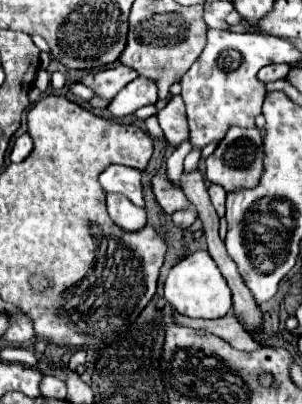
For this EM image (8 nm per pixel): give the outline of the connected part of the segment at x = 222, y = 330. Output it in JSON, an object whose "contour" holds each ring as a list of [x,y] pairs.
{"contour":[[[178,315],[178,325],[188,325],[192,329],[204,329],[208,333],[214,333],[214,335],[222,337],[224,341],[228,341],[234,349],[240,349],[240,351],[256,351],[262,347],[238,323],[238,319],[234,315],[226,315],[222,319],[190,319],[190,317]]]}

